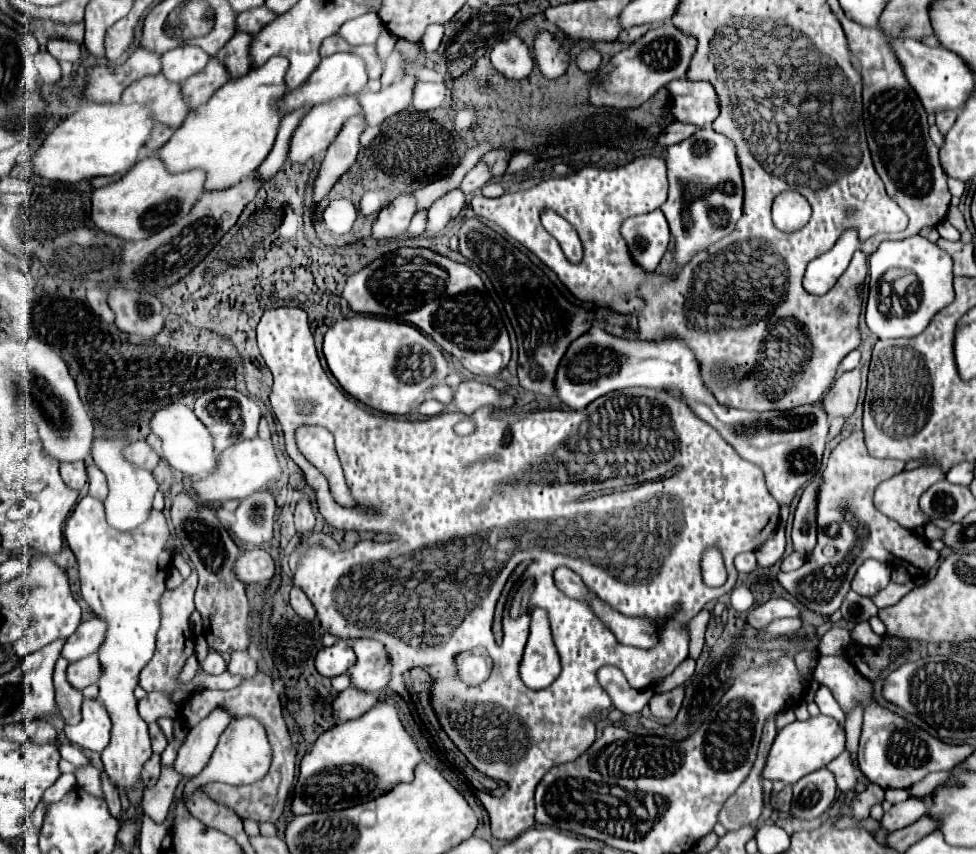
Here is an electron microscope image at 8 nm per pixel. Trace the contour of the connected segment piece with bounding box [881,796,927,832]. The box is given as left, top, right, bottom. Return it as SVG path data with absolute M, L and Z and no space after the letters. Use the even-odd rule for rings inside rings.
M911 796L909 800L899 802L899 804L895 804L889 812L885 812L881 824L883 824L885 830L895 832L895 830L899 830L899 828L905 828L905 826L917 822L923 814L927 814L925 802Z

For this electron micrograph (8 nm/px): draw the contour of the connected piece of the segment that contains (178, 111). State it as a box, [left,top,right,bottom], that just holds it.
[123,74,189,128]

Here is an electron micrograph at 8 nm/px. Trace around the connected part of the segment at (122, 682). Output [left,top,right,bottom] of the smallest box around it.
[65,496,173,794]

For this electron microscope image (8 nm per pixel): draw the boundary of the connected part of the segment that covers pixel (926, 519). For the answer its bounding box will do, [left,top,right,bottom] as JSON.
[875,466,945,528]

